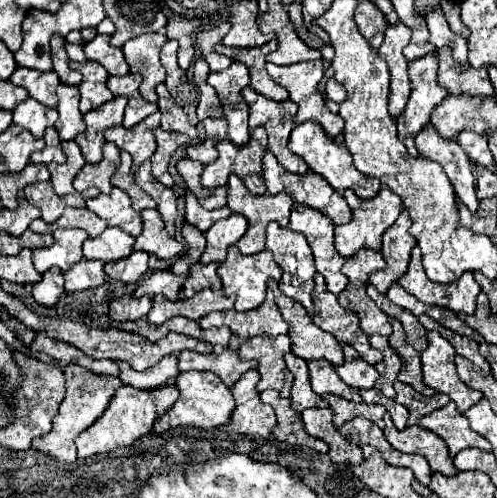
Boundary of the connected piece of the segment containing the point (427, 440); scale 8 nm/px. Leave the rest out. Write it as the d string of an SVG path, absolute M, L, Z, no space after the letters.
M387 423L385 439L401 453L423 455L427 459L431 471L439 471L439 473L449 475L449 477L457 473L445 441L441 437L433 435L431 431L419 427L419 425L405 427L403 431L399 431L399 429L395 429L393 423Z

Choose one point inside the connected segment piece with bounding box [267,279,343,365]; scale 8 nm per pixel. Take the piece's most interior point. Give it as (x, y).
(309, 342)

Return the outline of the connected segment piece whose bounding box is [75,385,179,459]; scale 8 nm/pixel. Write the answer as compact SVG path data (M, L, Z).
M129 385L119 387L111 405L107 407L107 413L103 413L103 417L99 417L99 421L95 421L91 427L87 427L83 433L79 433L79 437L75 439L79 459L89 457L89 455L111 453L113 449L119 449L119 447L129 447L135 439L147 435L153 429L155 419L159 415L163 415L167 411L167 407L173 405L175 399L179 399L177 387L157 387L157 389L149 389L149 391L135 389Z

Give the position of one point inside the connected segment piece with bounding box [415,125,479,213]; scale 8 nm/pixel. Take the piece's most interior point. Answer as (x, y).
(455, 163)

